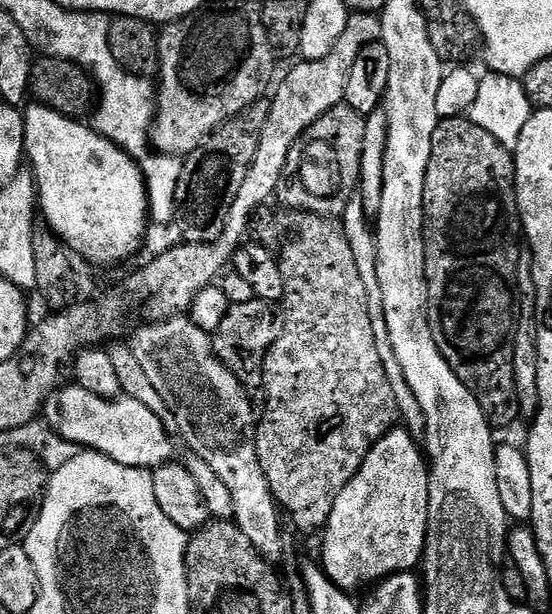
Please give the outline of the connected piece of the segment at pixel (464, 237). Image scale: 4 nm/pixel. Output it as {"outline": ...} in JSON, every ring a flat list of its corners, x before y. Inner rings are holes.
{"outline":[[461,117,458,119,441,119,434,129,432,148,430,149,430,165,426,169,424,182,424,272,428,282,428,324,432,330,434,341,442,353,444,360,454,369,454,373,474,393,482,413,488,418,493,428,508,427,516,418,521,418,520,402,514,381,514,349,512,340,516,330,518,318,518,300,516,297,516,270,522,261,520,243,518,238,518,212,516,209,516,160,513,152,504,147,486,129,474,125,471,119]]}

